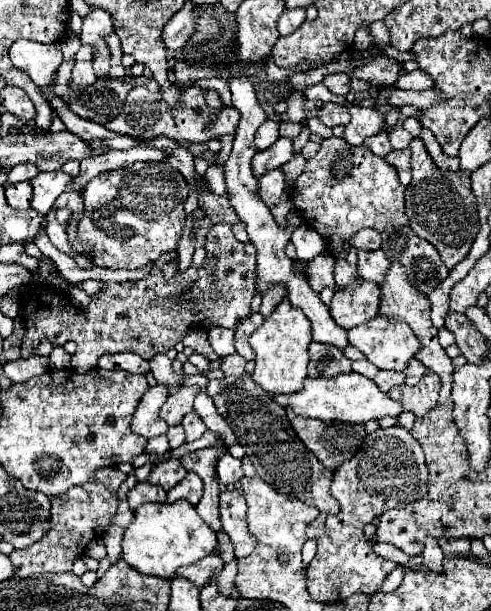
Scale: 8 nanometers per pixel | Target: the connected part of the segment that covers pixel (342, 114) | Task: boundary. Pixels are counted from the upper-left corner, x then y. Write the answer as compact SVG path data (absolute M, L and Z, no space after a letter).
M326 102L326 104L318 110L318 114L320 114L320 120L322 120L328 128L334 128L334 126L338 126L338 124L346 124L346 122L350 120L348 108L344 108L344 106L340 106L340 104L332 104L332 102Z

